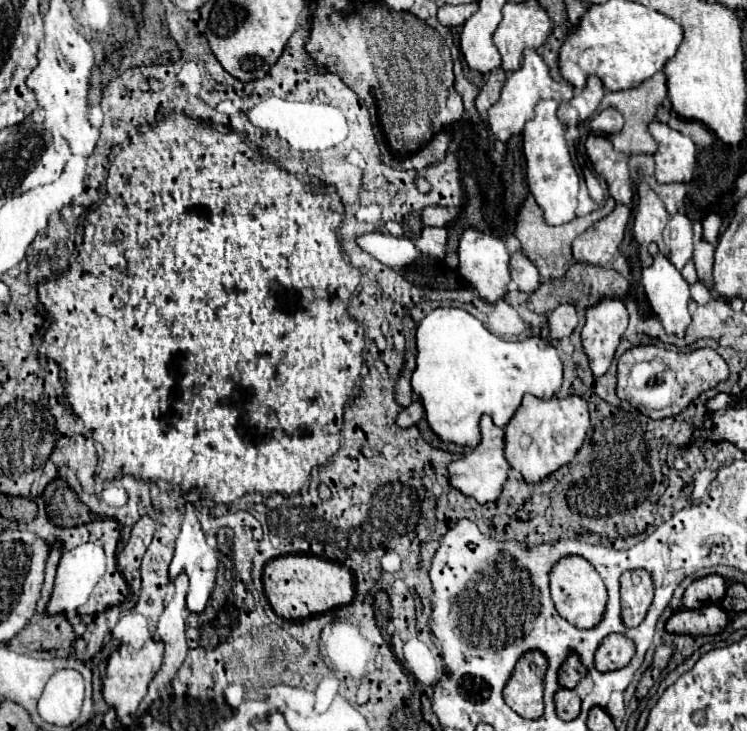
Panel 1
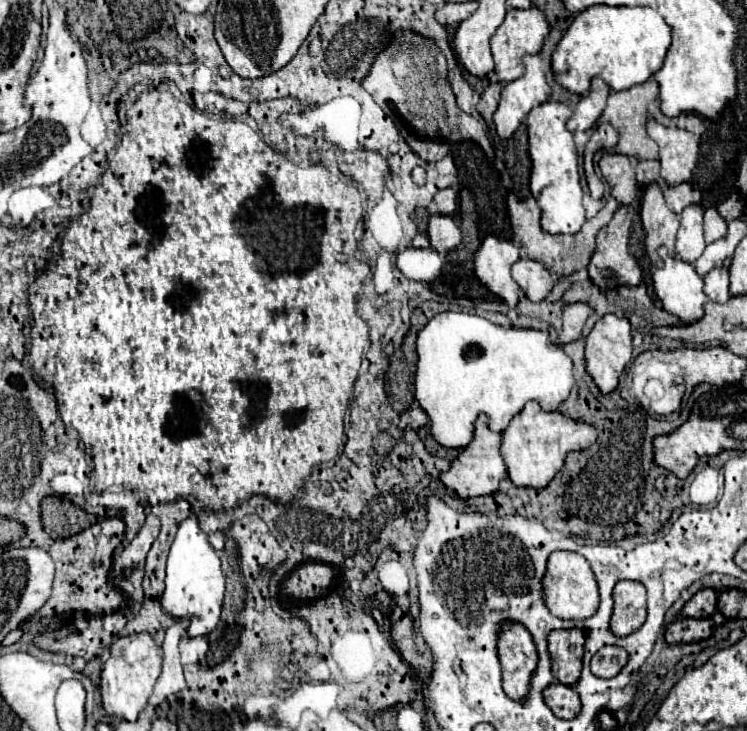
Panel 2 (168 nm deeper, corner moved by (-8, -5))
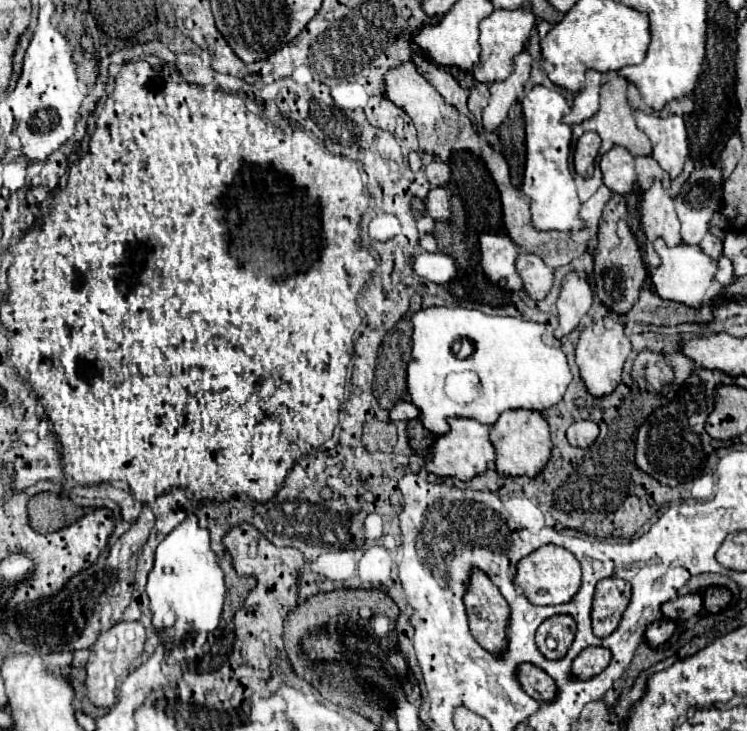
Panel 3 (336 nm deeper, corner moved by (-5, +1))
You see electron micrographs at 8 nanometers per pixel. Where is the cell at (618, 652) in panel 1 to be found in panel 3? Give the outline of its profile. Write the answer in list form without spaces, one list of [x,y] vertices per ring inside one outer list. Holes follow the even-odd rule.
[[[588,646],[574,660],[572,672],[580,680],[588,680],[588,678],[594,678],[598,672],[602,672],[606,664],[610,664],[610,650],[602,646]]]

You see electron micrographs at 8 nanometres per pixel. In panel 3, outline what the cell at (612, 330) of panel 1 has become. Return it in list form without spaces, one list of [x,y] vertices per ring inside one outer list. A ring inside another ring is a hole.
[[[606,316],[600,322],[592,322],[582,330],[580,340],[576,344],[576,364],[592,396],[598,396],[598,398],[606,396],[620,384],[622,366],[630,352],[632,352],[630,338],[624,334],[624,326],[612,316]]]

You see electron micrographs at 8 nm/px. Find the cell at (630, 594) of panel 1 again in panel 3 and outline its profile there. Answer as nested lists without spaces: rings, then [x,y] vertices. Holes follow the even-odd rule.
[[[606,578],[598,582],[592,606],[592,628],[598,638],[606,638],[618,628],[622,612],[626,610],[626,604],[630,604],[630,596],[632,588],[622,578]]]

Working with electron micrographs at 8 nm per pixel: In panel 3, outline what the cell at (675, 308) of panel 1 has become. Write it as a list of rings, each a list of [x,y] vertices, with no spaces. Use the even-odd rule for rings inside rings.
[[[656,240],[654,248],[662,260],[662,264],[652,272],[652,284],[658,292],[660,298],[672,300],[678,304],[686,304],[690,308],[700,308],[708,300],[708,286],[718,270],[716,262],[708,258],[698,246],[688,246],[688,244],[678,244],[674,248],[668,248],[664,240]]]

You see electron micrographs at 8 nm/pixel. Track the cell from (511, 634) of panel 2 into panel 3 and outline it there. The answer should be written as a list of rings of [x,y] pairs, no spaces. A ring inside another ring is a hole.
[[[474,570],[468,594],[464,596],[470,630],[478,644],[494,656],[506,652],[506,628],[510,624],[510,606],[486,574]]]

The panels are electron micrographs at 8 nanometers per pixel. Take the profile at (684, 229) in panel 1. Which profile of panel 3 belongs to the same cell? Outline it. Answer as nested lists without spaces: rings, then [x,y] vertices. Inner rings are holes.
[[[706,166],[690,174],[680,194],[674,198],[676,212],[682,224],[682,242],[698,246],[708,232],[708,222],[722,202],[720,168]]]

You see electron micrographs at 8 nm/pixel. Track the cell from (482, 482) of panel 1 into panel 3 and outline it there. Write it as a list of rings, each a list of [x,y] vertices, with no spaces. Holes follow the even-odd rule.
[[[450,418],[450,432],[444,436],[438,436],[432,446],[432,460],[426,464],[430,472],[436,476],[452,476],[462,482],[472,480],[474,476],[480,476],[488,470],[492,462],[496,462],[496,450],[490,442],[490,428],[472,420],[472,418]]]

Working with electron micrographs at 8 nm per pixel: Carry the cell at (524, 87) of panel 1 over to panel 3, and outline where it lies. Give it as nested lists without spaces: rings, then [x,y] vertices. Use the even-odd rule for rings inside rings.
[[[524,50],[514,58],[514,72],[504,82],[490,84],[490,102],[482,114],[482,124],[488,132],[496,130],[506,120],[510,106],[528,86],[530,70],[532,70],[532,56]]]

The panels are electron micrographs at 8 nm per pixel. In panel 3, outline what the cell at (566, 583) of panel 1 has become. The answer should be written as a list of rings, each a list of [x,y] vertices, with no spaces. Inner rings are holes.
[[[546,544],[520,560],[514,582],[536,606],[566,604],[578,594],[578,588],[582,586],[582,566],[578,564],[578,558],[566,548],[560,548],[556,544]]]

